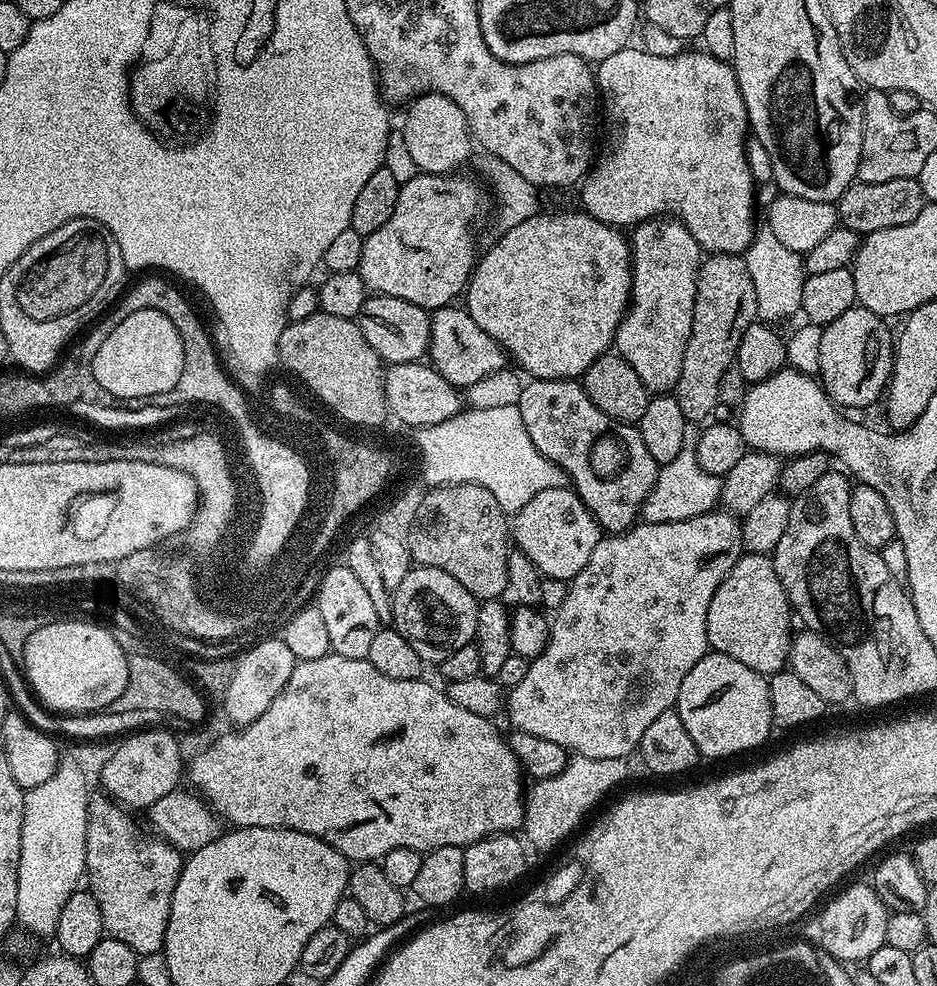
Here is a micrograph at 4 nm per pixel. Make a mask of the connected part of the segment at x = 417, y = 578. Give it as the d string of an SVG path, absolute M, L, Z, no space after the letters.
M413 566L402 578L398 590L392 593L392 624L414 646L418 658L432 666L439 666L467 644L473 643L476 635L476 610L478 601L475 596L458 582L450 578L446 570Z

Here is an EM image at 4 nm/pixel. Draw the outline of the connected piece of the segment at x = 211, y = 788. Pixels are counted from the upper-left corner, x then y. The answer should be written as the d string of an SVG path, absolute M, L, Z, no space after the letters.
M329 654L322 658L310 658L309 660L301 660L294 666L294 670L290 674L290 678L286 682L286 686L282 686L282 690L278 694L278 698L274 698L274 702L270 702L266 714L262 714L262 718L258 718L254 722L243 725L236 732L228 732L225 736L220 736L205 752L200 752L193 758L192 764L187 765L186 780L193 785L201 797L211 805L213 813L220 818L221 821L227 822L232 828L285 828L286 830L298 830L302 834L310 834L314 838L318 838L322 842L326 842L330 846L334 846L334 850L338 850L350 862L379 862L384 859L386 854L390 854L390 850L398 850L399 848L409 848L410 850L418 850L421 854L432 852L435 848L442 846L458 846L459 848L467 848L469 844L478 842L487 836L493 836L499 832L515 833L524 822L524 806L526 803L526 783L525 777L520 770L518 758L514 758L514 754L510 750L507 739L498 729L492 725L493 721L486 716L478 714L470 714L470 710L462 710L462 706L454 706L454 702L448 697L447 691L443 687L435 688L432 684L427 684L427 679L419 680L395 680L394 678L386 678L386 674L382 674L380 670L374 670L374 666L368 659L359 660L358 658L342 658L335 654Z

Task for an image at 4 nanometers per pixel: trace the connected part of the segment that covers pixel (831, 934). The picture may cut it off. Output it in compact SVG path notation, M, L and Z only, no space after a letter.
M871 883L852 884L845 892L840 892L828 905L821 907L811 921L813 938L820 952L828 952L834 958L849 962L860 960L866 962L874 950L884 944L886 938L886 922L890 909L878 898L876 889Z

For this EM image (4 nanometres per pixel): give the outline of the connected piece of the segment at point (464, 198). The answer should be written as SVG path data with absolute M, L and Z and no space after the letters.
M461 174L411 176L400 186L398 206L386 222L364 237L359 274L369 293L406 298L429 310L447 308L472 277L472 224L480 220L490 198Z

